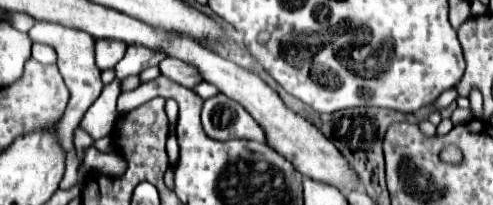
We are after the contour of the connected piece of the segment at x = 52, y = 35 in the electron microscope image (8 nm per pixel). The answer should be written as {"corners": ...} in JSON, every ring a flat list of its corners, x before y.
{"corners":[[36,21,36,25,28,31,28,35,30,35,32,41,46,43,46,45,52,45,56,49,58,69,60,69,60,75,62,75,68,91,70,91,68,107,66,107,64,115,60,117,56,131,58,131,62,147,66,149,66,173,64,173,64,179,60,181,60,189,72,189,72,187,78,185,78,159,76,159,74,145,72,145,72,133,78,127,84,113,88,111,88,107,96,101,96,95,100,95,100,91,104,87,104,83,100,79,100,69,96,67,96,61,94,61,96,39,92,35,88,35,86,31,70,29,70,27,64,27,60,23,52,23,52,21]]}

